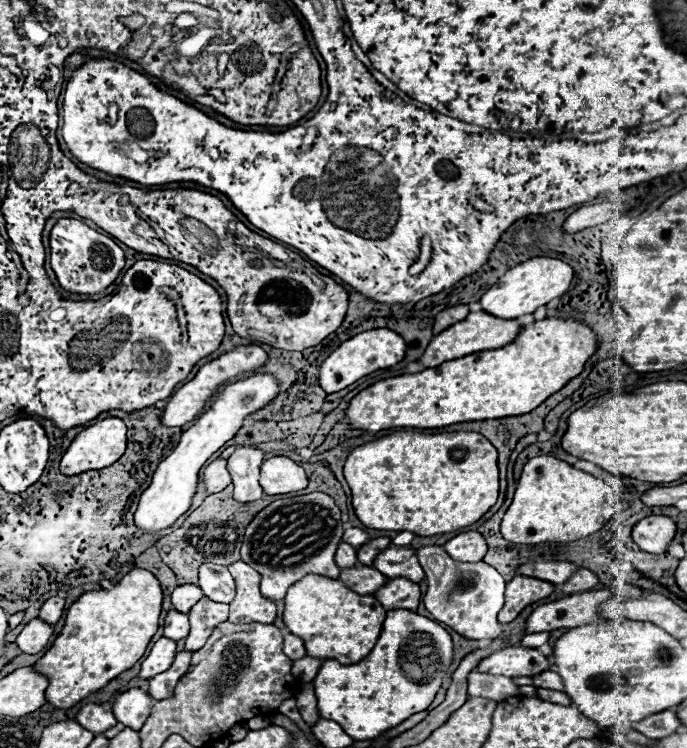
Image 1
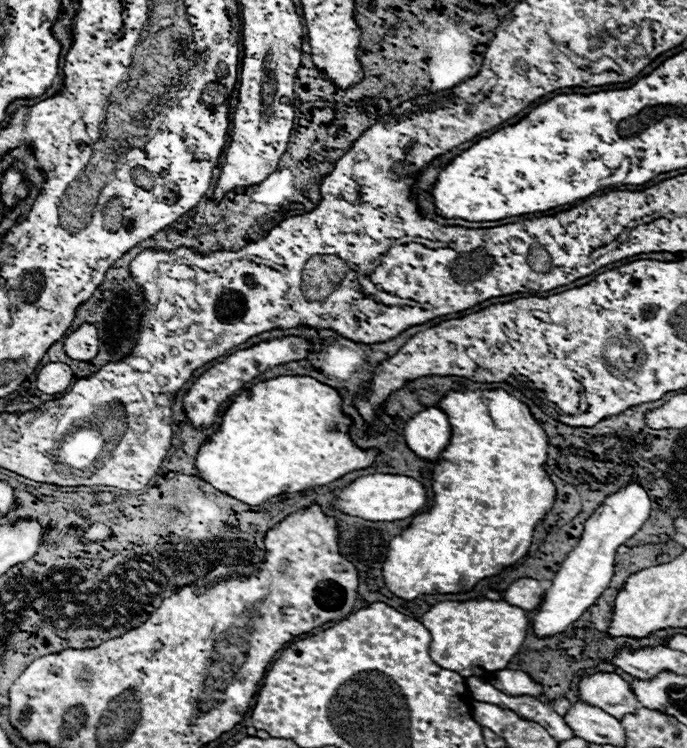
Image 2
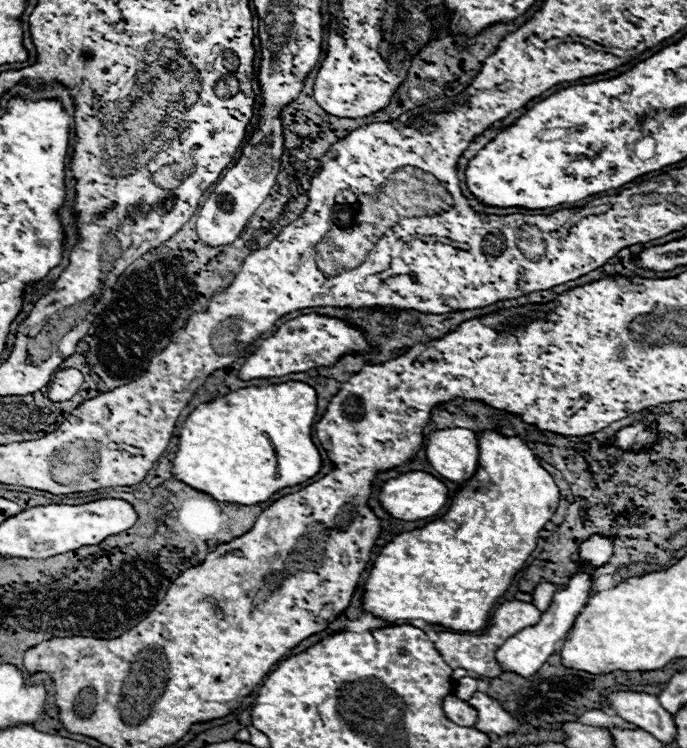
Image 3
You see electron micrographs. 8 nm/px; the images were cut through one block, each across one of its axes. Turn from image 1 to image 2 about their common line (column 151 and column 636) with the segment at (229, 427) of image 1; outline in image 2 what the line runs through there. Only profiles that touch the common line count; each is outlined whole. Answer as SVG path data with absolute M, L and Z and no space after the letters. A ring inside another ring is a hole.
M630 482L620 492L608 496L598 510L584 522L584 532L580 544L568 554L556 576L552 578L550 588L546 590L544 602L538 608L532 628L536 638L548 638L564 632L574 620L578 620L596 598L608 588L614 576L614 556L616 548L626 544L648 520L650 516L650 498L636 482Z

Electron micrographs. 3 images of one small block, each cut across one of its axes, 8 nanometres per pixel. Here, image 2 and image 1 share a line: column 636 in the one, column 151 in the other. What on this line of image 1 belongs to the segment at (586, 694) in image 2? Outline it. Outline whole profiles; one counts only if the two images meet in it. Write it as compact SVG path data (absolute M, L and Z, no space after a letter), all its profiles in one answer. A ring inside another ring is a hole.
M130 688L124 694L120 694L114 704L112 712L120 724L132 730L140 730L144 724L144 718L148 718L150 710L154 706L154 700L140 688Z

